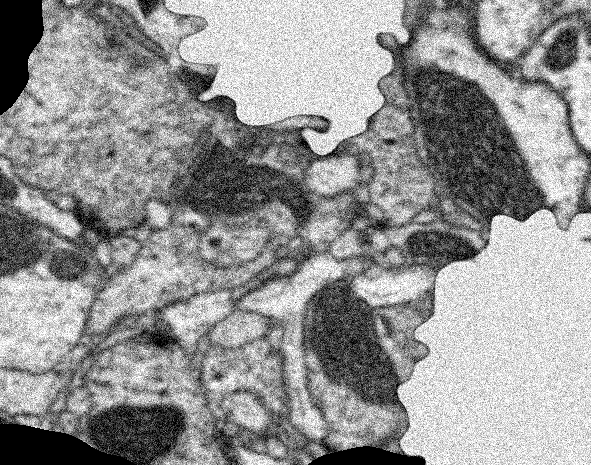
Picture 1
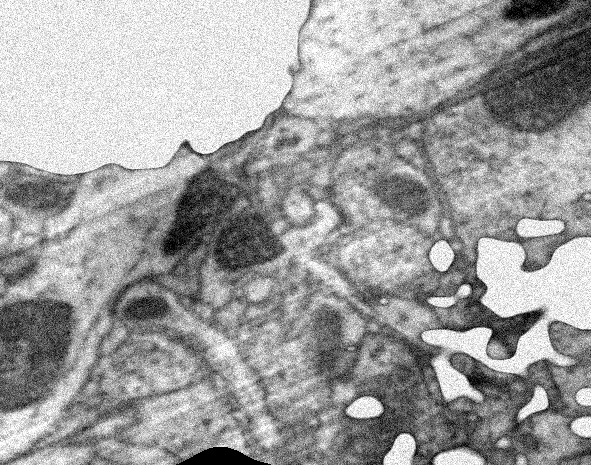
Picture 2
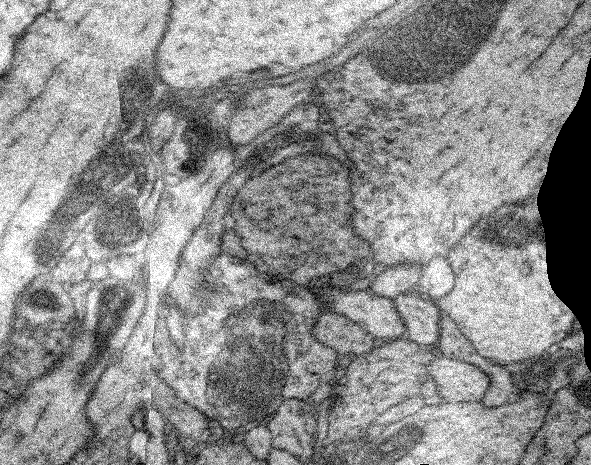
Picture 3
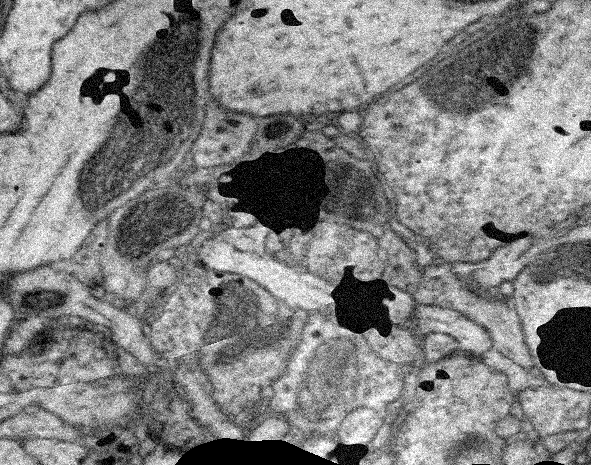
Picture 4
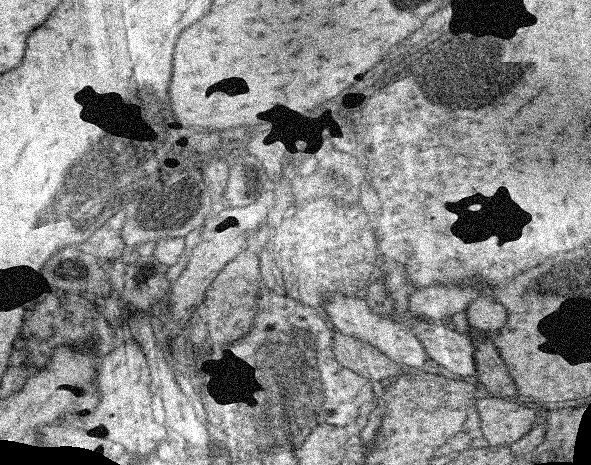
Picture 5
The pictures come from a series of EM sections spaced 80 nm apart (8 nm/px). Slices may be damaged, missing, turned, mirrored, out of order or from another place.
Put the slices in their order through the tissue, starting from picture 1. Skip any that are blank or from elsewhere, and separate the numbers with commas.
1, 4, 2, 5, 3

